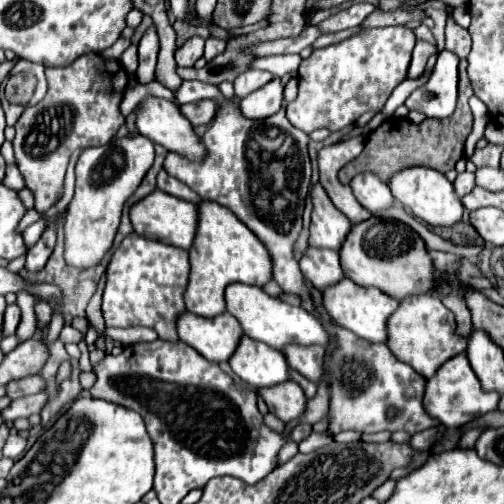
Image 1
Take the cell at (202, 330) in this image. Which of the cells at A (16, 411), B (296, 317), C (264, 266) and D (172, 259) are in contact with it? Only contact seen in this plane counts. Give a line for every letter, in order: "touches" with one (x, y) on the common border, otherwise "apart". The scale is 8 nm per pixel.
A: apart
B: touches (237, 321)
C: touches (204, 317)
D: touches (176, 327)

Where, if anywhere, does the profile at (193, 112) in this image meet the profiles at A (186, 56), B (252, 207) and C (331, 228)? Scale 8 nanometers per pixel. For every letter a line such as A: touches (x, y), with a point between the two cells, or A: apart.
A: apart
B: touches (203, 100)
C: apart

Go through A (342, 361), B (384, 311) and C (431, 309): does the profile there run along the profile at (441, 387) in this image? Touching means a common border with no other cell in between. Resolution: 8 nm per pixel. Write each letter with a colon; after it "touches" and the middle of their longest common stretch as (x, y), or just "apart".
A: touches (425, 408)
B: apart
C: touches (443, 363)

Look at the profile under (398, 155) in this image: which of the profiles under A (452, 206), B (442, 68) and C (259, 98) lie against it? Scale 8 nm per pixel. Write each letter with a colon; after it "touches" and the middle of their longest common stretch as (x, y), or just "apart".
A: touches (416, 166)
B: touches (456, 99)
C: apart

